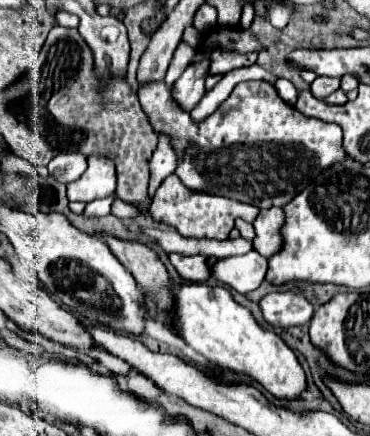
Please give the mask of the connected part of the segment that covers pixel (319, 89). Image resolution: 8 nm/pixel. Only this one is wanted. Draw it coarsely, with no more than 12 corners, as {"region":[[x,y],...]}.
{"region":[[318,76],[310,84],[316,98],[326,98],[338,90],[340,80]]}

